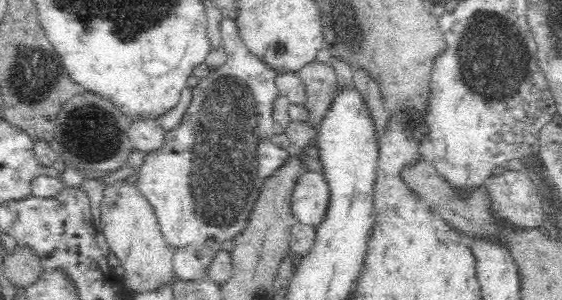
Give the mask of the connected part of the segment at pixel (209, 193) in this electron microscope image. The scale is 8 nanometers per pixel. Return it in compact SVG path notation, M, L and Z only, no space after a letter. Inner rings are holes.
M222 18L221 34L222 47L228 58L226 63L193 89L193 103L185 112L183 123L175 132L166 134L161 152L145 157L133 185L152 209L158 231L172 252L176 282L181 284L199 284L206 279L209 265L222 251L221 245L246 228L263 180L282 164L287 155L285 150L271 143L271 138L276 135L272 107L280 96L275 73L247 54L234 19Z

